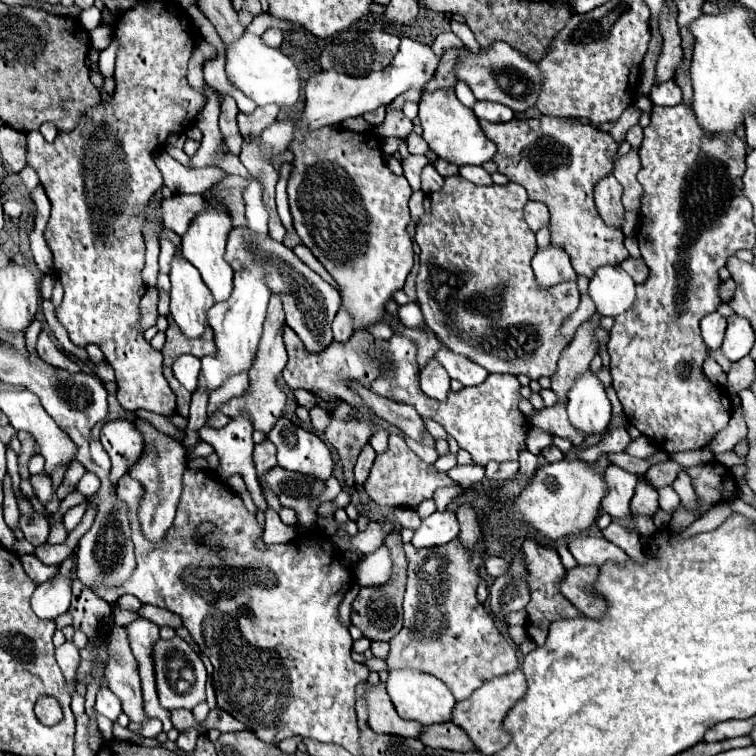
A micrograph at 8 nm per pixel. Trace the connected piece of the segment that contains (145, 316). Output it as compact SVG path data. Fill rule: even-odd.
M147 288L145 296L141 298L141 304L139 304L139 312L141 312L141 318L139 318L139 326L141 326L141 332L145 332L147 328L155 326L155 320L157 320L157 288Z

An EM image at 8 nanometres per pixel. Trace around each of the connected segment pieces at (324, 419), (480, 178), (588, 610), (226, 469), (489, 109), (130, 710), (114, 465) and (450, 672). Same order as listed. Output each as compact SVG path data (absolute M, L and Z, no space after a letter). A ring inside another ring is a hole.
M311 408L311 422L313 422L315 430L323 432L329 424L329 414L323 408Z
M461 166L459 174L467 180L471 180L473 184L479 184L479 186L491 186L493 184L491 176L481 166Z
M575 566L567 570L565 578L559 582L561 594L589 618L601 618L607 608L607 602L589 590L597 574L599 574L597 566Z
M241 412L239 416L231 418L229 424L227 424L225 428L221 428L221 430L203 426L203 428L199 428L197 432L199 432L199 438L201 438L201 440L209 442L209 444L215 448L215 452L217 452L217 456L219 456L219 462L221 462L221 466L217 468L217 474L221 476L221 480L225 480L225 478L231 476L231 474L241 474L241 476L245 478L247 490L249 490L251 496L253 496L255 506L261 508L261 510L265 510L265 508L267 508L267 502L265 502L265 498L263 498L263 494L261 494L261 486L259 486L259 482L257 482L257 474L255 474L253 458L251 458L253 446L255 446L253 440L251 440L251 434L253 434L253 422L251 422L251 418L249 418L245 412Z
M477 102L473 106L473 112L477 118L489 120L489 122L509 122L515 116L511 108L505 108L503 104L497 104L497 102Z
M113 626L111 632L109 632L109 664L107 664L105 676L107 676L107 682L109 682L111 692L123 704L123 712L129 716L131 722L139 724L139 734L143 738L157 738L157 734L161 732L161 720L151 718L151 716L145 716L145 710L143 710L143 694L141 694L139 672L137 672L137 662L135 662L135 658L131 654L127 632L125 632L123 626Z
M127 420L107 422L101 428L101 444L111 458L109 480L116 488L117 480L123 474L127 474L127 470L141 458L143 452L141 432L137 432L135 424Z
M461 542L437 548L413 548L403 544L409 560L407 594L403 602L405 622L401 632L389 642L389 670L413 668L443 680L457 700L471 696L481 680L503 676L517 670L517 652L513 644L499 632L489 610L477 602L477 568L483 564L485 548L477 542L477 552L467 552Z

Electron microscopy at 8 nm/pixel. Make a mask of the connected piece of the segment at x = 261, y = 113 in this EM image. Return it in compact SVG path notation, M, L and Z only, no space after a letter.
M257 108L253 114L237 114L237 122L239 122L239 130L243 134L243 138L257 138L261 134L261 128L265 128L265 124L271 124L277 118L277 108Z

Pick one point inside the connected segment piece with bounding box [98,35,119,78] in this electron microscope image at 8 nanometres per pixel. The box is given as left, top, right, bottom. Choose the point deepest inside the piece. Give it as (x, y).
(106, 63)

